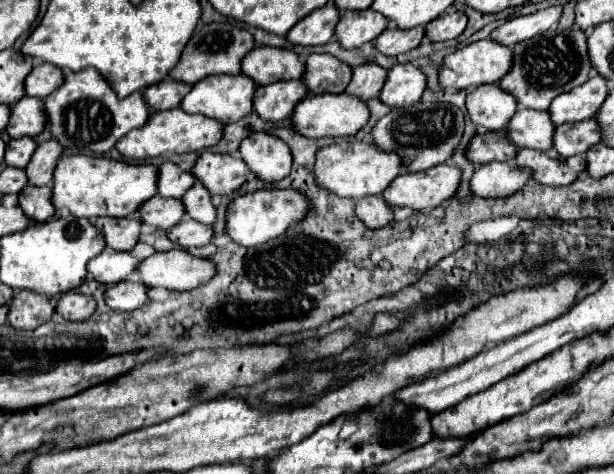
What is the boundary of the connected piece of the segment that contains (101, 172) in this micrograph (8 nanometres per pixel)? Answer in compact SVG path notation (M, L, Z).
M70 155L60 157L54 169L54 185L52 185L52 205L56 209L68 209L74 217L96 219L102 215L108 217L126 217L136 213L140 203L148 201L156 195L156 167L154 165L132 165L124 161L114 161L106 157L88 157L88 155Z

